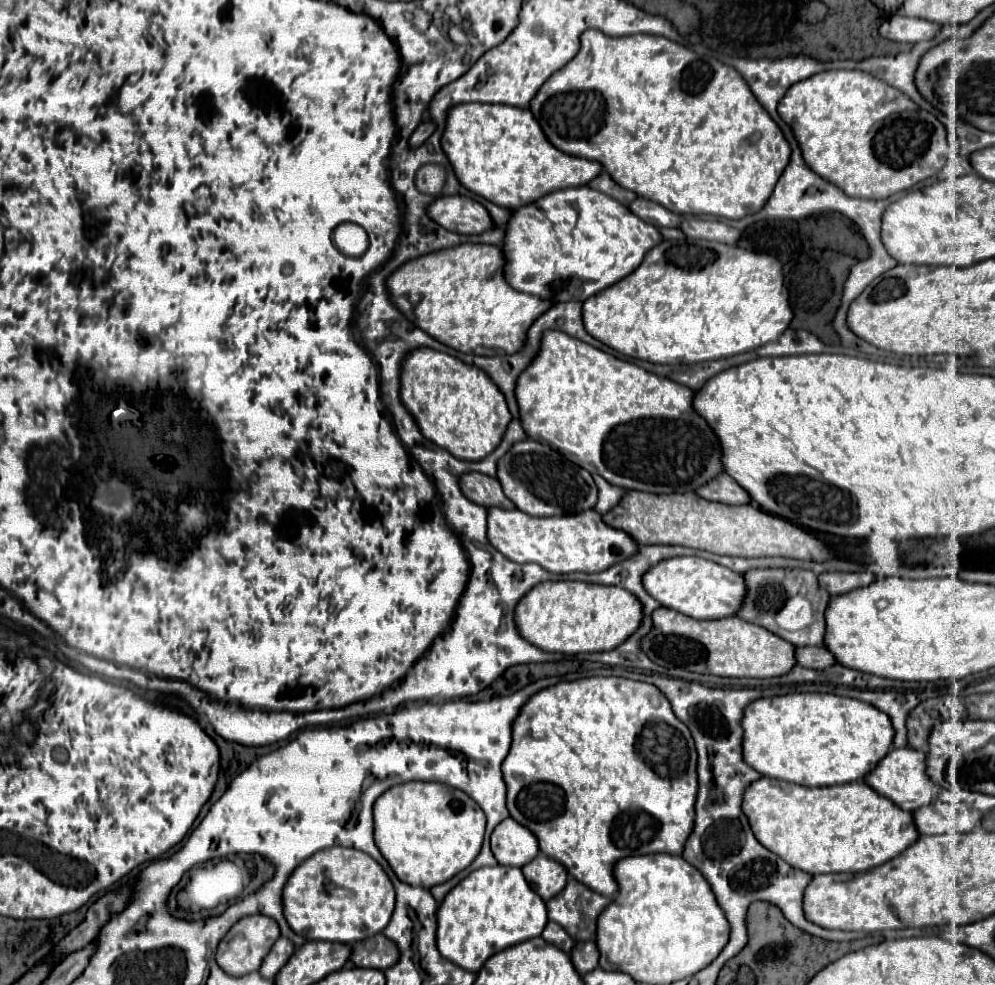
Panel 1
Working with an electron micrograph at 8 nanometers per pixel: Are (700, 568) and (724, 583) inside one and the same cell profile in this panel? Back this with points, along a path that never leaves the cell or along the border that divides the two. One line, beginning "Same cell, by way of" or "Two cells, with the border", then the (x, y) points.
Same cell, by way of (708, 584), (721, 587)

